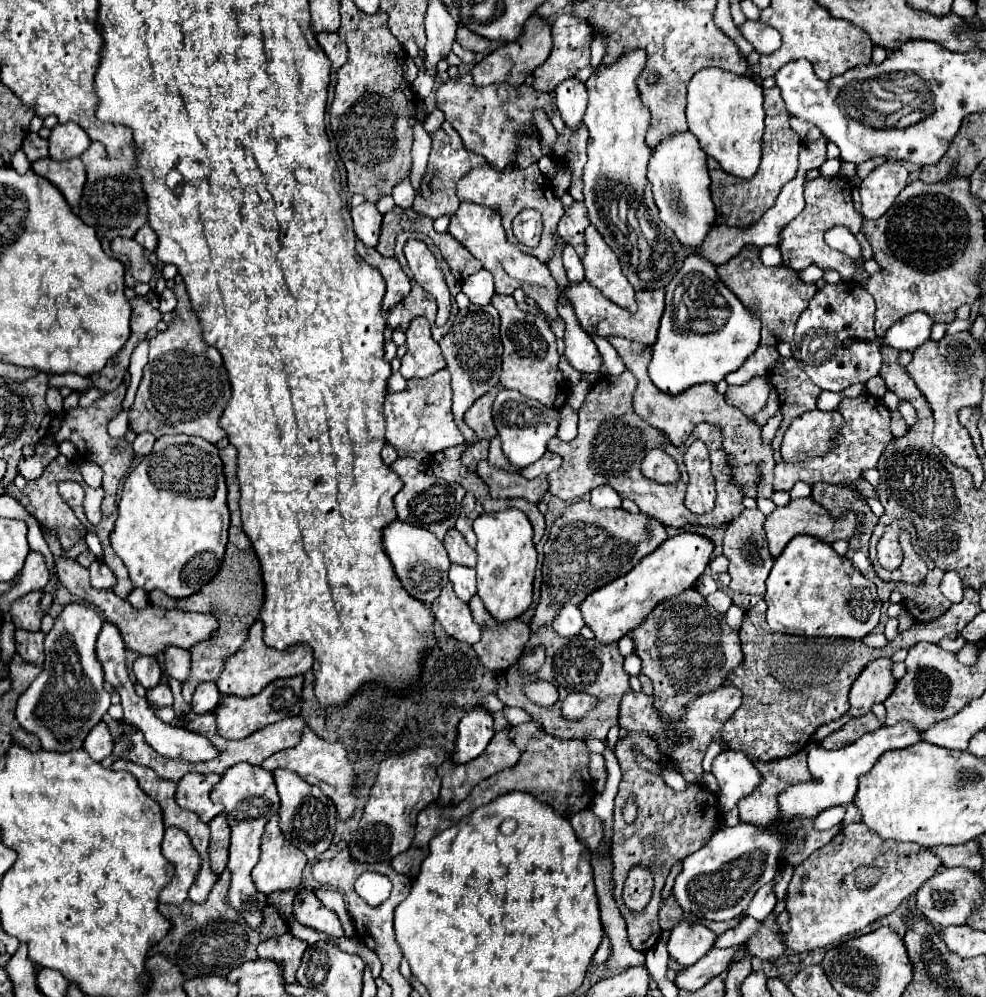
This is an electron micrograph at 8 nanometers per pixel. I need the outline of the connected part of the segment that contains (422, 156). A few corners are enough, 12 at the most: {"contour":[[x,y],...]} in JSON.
{"contour":[[419,126],[413,142],[411,182],[419,190],[431,150],[429,134]]}

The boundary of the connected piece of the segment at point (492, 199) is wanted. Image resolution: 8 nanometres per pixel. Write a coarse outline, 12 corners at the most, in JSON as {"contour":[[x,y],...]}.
{"contour":[[483,164],[457,182],[457,198],[501,210],[506,233],[525,208],[543,234],[531,254],[551,258],[563,204],[537,164],[499,174]]}

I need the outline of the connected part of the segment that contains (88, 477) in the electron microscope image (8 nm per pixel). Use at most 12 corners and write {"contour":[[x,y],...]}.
{"contour":[[83,462],[81,474],[91,488],[101,486],[103,470]]}

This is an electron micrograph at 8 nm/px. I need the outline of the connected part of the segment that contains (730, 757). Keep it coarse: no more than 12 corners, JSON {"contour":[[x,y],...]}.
{"contour":[[739,750],[721,752],[713,774],[723,812],[735,808],[763,780]]}

